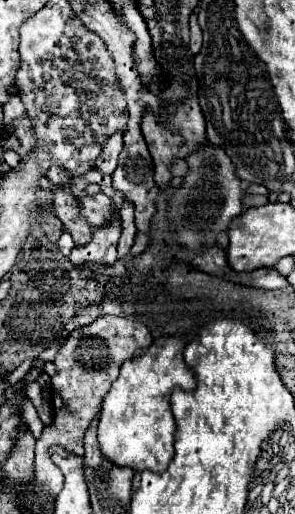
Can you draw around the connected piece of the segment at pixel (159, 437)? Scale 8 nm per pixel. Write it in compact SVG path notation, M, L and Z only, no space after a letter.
M165 337L149 345L137 359L121 365L117 381L101 405L99 421L99 445L101 453L119 467L133 467L135 471L165 471L175 455L175 419L171 413L173 389L193 391L193 371L185 367L183 359L185 341L179 337Z

